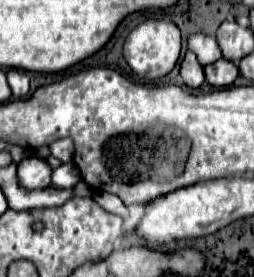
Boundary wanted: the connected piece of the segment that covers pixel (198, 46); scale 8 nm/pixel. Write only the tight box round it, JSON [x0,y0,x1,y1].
[188,33,222,67]

